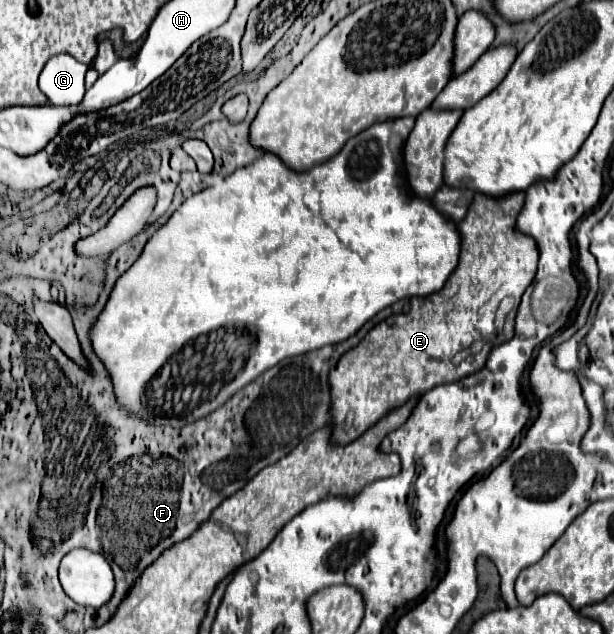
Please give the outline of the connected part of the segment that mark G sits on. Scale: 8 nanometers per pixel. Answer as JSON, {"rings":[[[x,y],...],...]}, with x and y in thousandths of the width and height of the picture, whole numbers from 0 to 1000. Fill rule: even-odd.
{"rings":[[[90,87],[64,118],[64,140],[86,166],[122,166],[138,147],[138,115],[148,103],[122,96],[116,87]]]}

